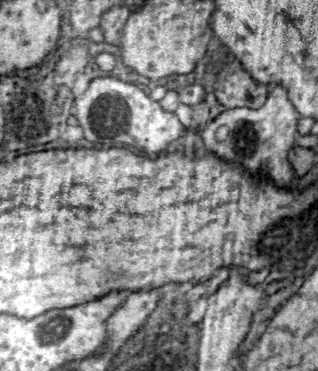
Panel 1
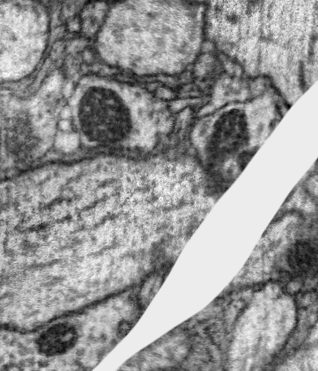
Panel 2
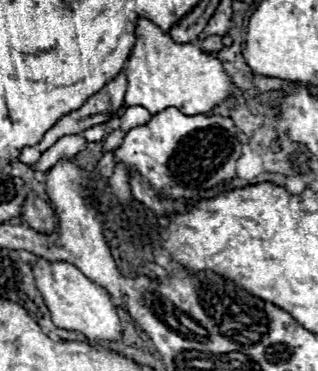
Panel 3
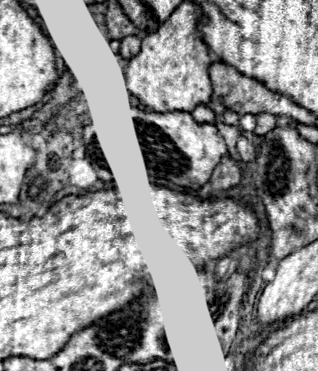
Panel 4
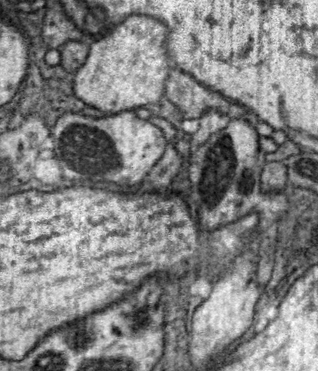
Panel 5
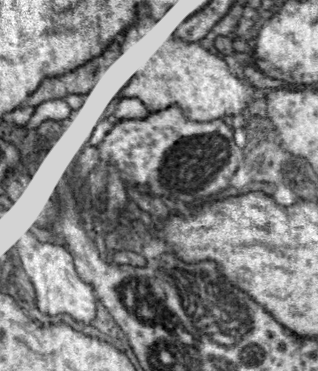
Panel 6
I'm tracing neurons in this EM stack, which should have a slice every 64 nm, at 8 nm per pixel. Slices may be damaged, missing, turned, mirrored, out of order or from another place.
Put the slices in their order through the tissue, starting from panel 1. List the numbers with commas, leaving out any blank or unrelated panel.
1, 2, 5, 4, 3, 6

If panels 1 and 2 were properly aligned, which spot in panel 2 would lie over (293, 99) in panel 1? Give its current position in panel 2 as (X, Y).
(280, 86)

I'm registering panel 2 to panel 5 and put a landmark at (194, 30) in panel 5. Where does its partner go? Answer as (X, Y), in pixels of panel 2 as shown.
(225, 11)

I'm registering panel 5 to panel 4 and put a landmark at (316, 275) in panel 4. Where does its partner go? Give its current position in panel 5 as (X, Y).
(252, 290)

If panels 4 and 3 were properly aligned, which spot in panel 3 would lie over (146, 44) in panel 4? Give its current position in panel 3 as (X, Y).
(190, 46)

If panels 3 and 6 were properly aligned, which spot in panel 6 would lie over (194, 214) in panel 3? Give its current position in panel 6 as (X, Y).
(184, 210)

